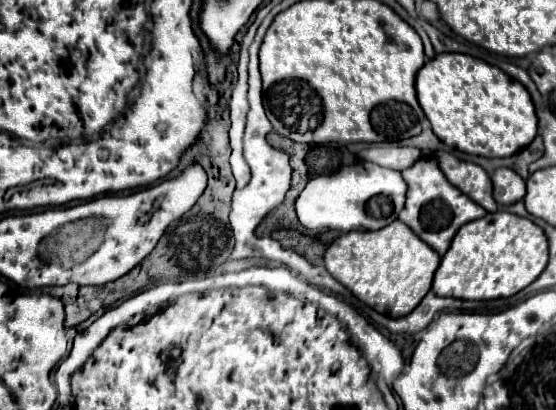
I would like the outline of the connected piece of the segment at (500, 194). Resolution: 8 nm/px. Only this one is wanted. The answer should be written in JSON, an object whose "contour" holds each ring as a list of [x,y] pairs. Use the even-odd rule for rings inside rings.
{"contour":[[[498,168],[492,176],[494,184],[494,196],[500,206],[516,204],[526,194],[526,182],[510,168]]]}

